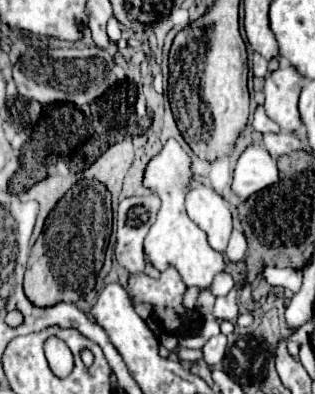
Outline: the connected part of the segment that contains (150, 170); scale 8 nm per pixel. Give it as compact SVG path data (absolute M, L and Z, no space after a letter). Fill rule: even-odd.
M173 138L167 140L161 152L153 156L145 166L143 186L161 198L157 220L151 226L149 234L145 236L145 252L149 254L157 270L165 270L167 264L173 264L187 286L201 286L201 290L207 290L215 274L219 274L219 270L225 268L225 262L223 262L223 254L207 246L207 236L203 234L203 230L199 230L199 226L195 226L195 222L185 212L185 194L187 194L187 186L191 186L191 176L193 176L191 158ZM181 160L183 160L183 168L177 174L175 168Z

